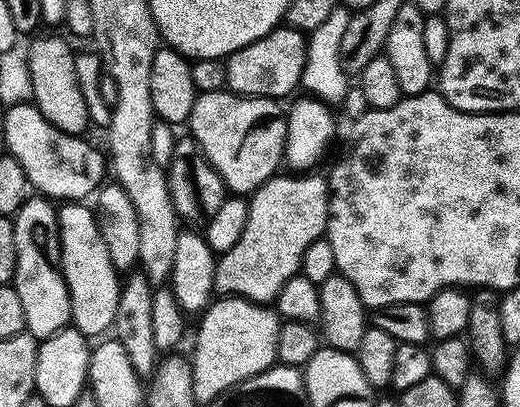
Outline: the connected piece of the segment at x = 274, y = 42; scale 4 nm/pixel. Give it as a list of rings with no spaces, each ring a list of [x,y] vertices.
[[[290,27],[274,29],[265,39],[226,58],[226,88],[239,97],[284,99],[303,84],[308,38]]]

